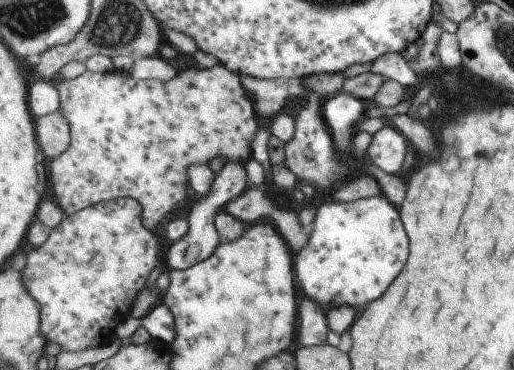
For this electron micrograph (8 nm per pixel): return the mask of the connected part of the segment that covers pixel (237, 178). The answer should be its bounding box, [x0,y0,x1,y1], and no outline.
[166,162,250,271]

